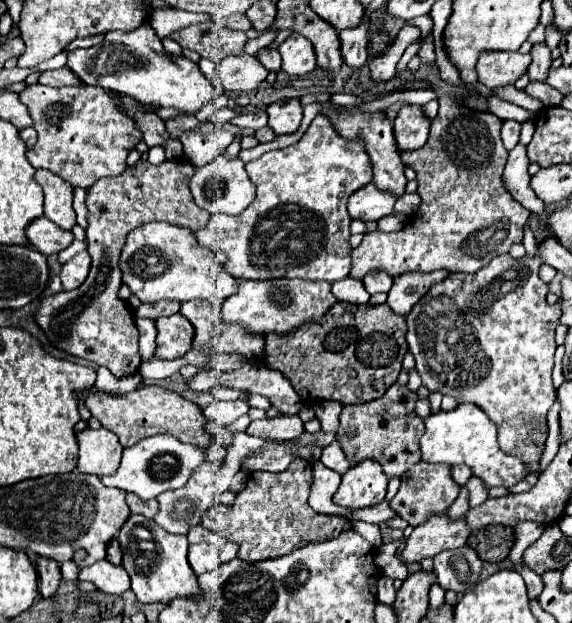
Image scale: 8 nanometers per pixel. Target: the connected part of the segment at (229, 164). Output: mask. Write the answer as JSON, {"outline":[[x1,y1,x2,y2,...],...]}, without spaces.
{"outline":[[219,154,215,160,211,160,209,164,195,168,193,178,189,180,189,188,191,194,195,198,195,204,199,208,209,210,211,214,241,214,251,200,255,198,255,186,249,180,247,172,245,172,245,162,243,160,227,160,225,154]]}

